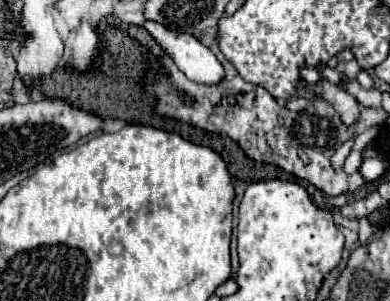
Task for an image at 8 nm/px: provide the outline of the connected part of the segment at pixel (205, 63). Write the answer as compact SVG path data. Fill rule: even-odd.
M145 20L143 28L151 34L151 38L173 58L177 68L193 82L201 84L217 84L223 78L223 68L217 58L205 48L195 36L179 34L167 30L163 24Z

